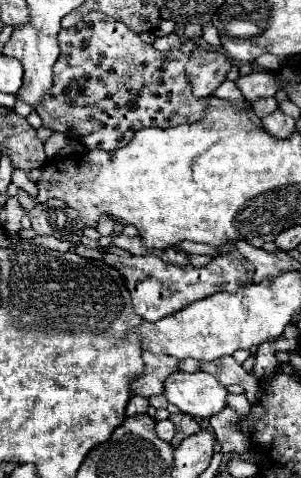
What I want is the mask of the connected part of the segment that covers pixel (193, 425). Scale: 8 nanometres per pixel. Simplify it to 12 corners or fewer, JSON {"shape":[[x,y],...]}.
{"shape":[[183,412],[171,414],[177,434],[171,446],[199,430],[199,422]]}

